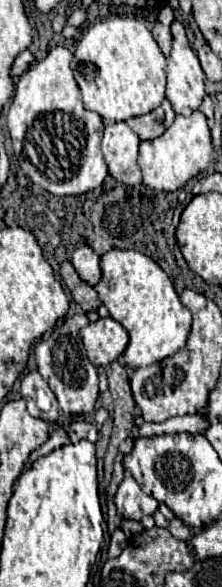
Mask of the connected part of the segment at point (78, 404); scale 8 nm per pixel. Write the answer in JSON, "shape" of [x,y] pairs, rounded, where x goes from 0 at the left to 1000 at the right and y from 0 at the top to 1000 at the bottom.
{"shape":[[[378,533],[297,540],[225,567],[207,567],[162,584],[162,595],[153,595],[171,635],[198,642],[198,649],[243,666],[270,697],[288,704],[315,704],[315,707],[414,704],[423,690],[432,690],[432,676],[441,676],[441,635],[432,635],[432,625],[396,615],[378,588],[351,578],[351,567],[360,567],[360,560],[378,554],[396,554],[396,543],[387,543]]]}

